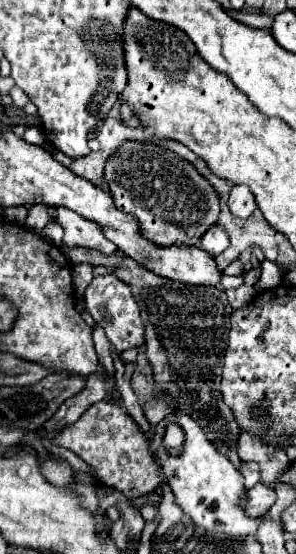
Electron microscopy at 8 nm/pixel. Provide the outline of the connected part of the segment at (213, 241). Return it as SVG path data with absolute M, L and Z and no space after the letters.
M214 226L214 228L210 228L210 230L202 236L200 248L206 250L208 254L216 256L216 254L220 254L222 250L228 248L228 234L226 234L220 226Z

